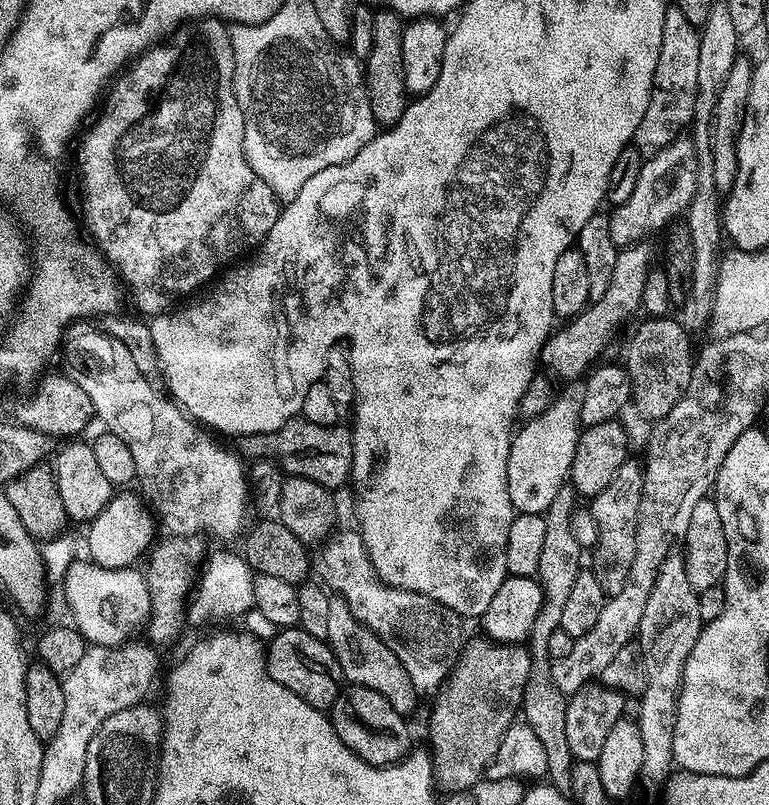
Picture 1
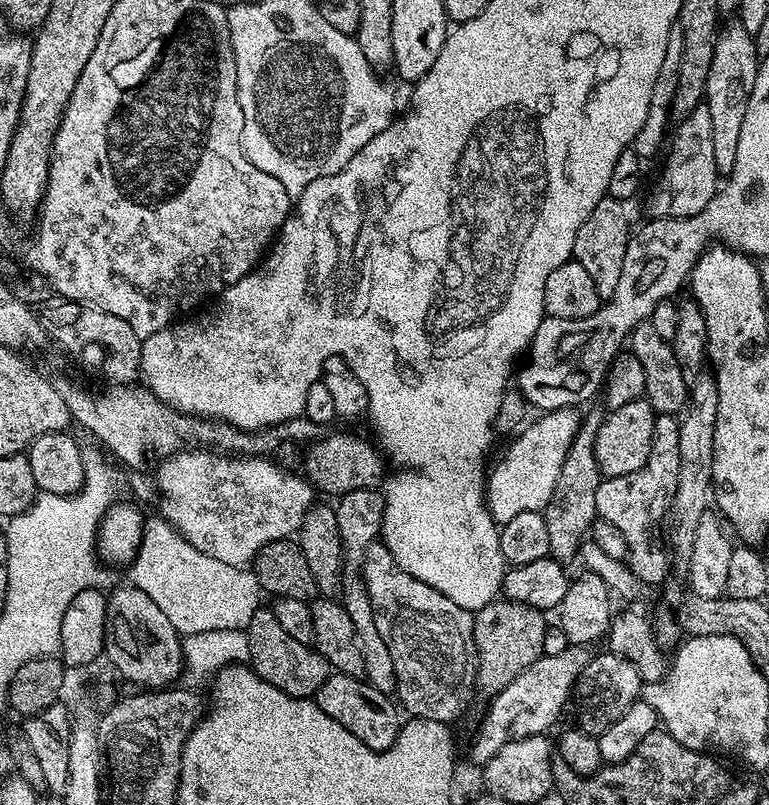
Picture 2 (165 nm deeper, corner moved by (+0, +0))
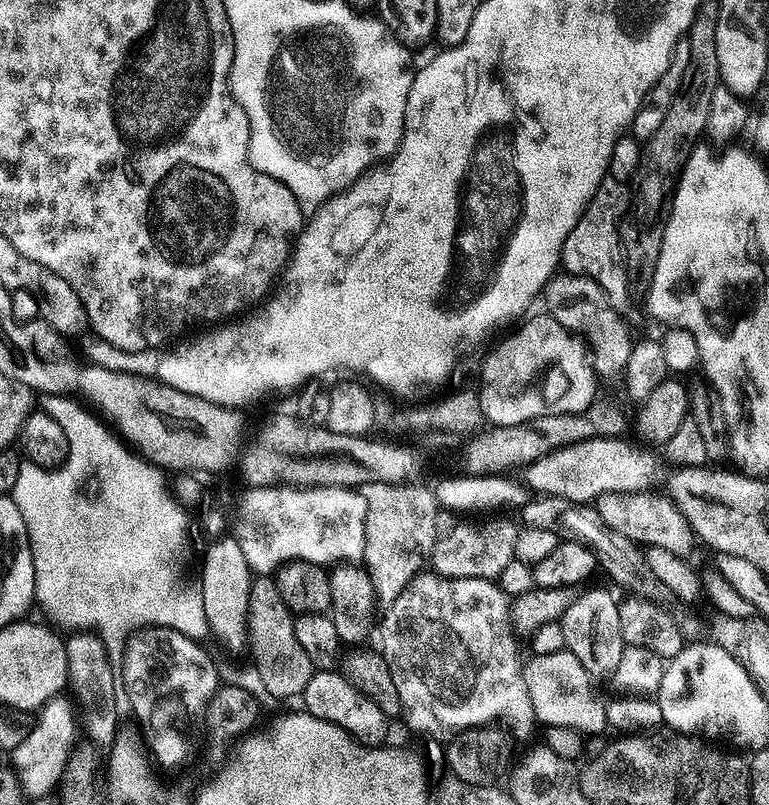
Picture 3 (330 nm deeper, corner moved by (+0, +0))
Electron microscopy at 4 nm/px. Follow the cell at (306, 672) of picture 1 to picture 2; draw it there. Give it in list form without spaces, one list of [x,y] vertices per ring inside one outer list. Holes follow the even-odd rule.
[[[271,610],[256,612],[246,633],[252,671],[257,672],[266,682],[278,686],[278,690],[291,696],[312,698],[322,686],[322,682],[328,680],[330,669],[322,653],[317,652],[315,647],[298,642],[298,638],[290,638],[290,634],[286,634],[286,630],[278,626],[278,618],[274,618]]]

